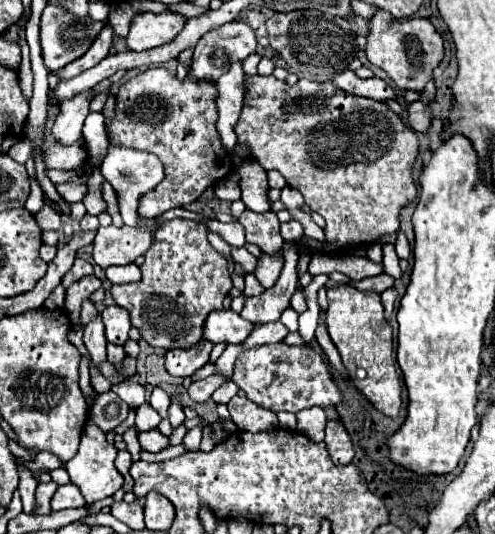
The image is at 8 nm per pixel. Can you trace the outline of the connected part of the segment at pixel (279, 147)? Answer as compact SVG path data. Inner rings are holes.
M246 75L244 105L234 133L238 135L238 143L250 149L250 159L260 163L266 171L280 171L286 183L304 195L304 203L326 219L324 241L302 235L300 239L290 241L296 251L316 255L372 245L378 237L398 231L400 209L416 197L416 185L412 179L412 165L418 155L416 133L408 129L384 103L348 95L330 83L300 79L296 85L288 87L272 75Z

